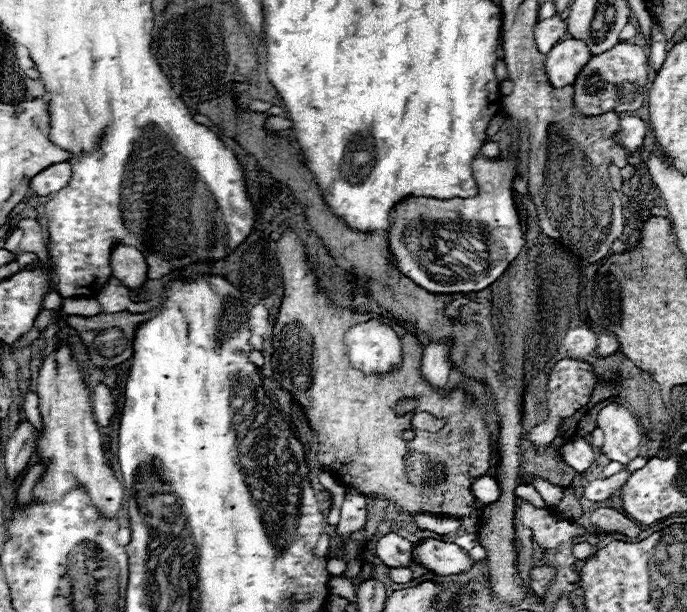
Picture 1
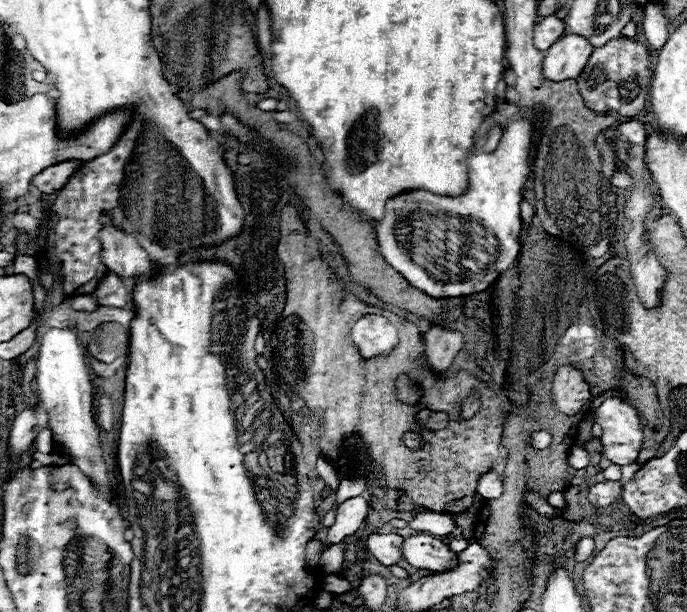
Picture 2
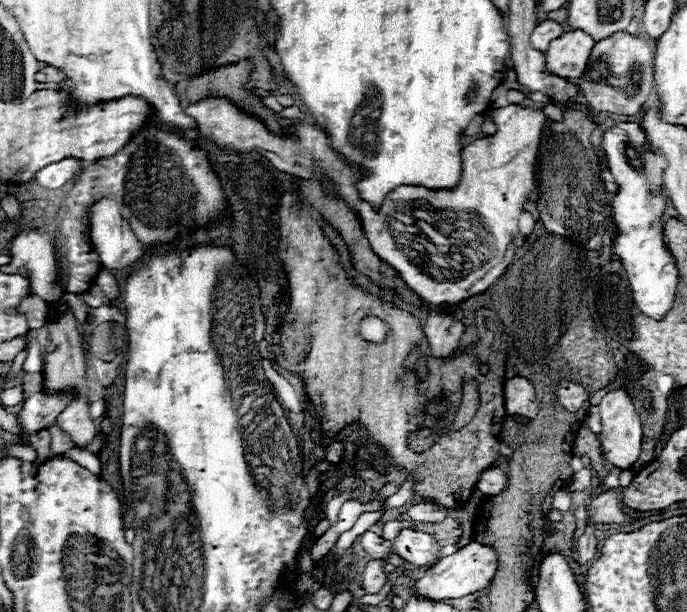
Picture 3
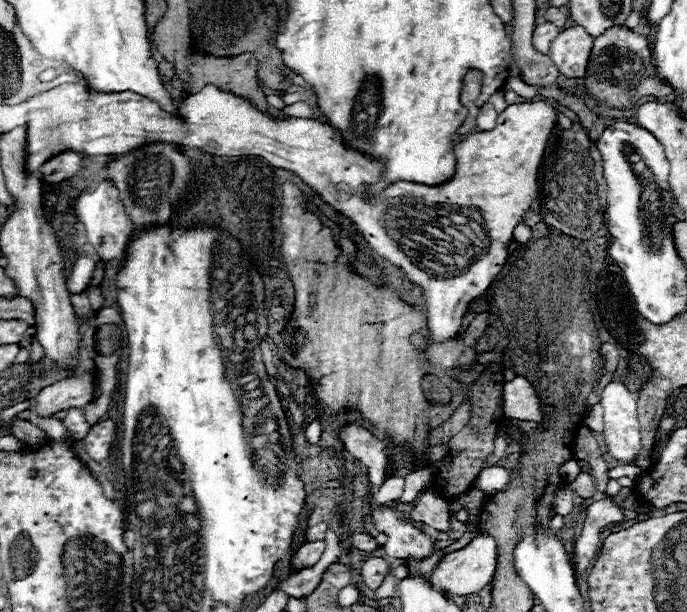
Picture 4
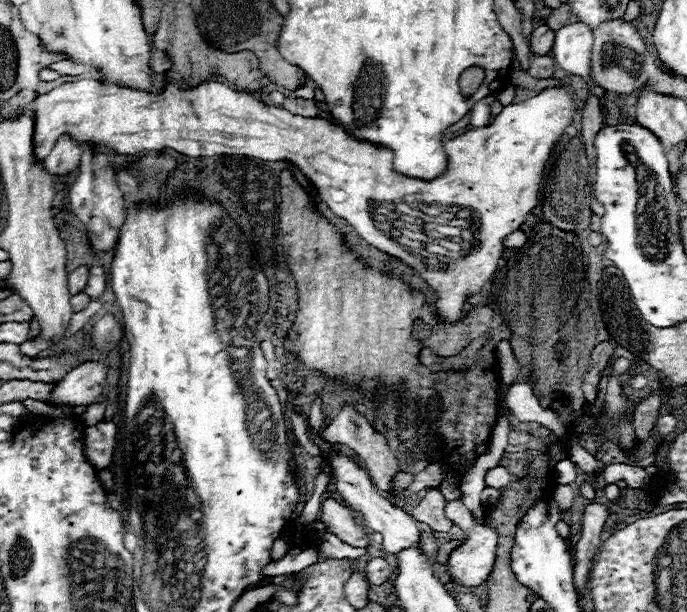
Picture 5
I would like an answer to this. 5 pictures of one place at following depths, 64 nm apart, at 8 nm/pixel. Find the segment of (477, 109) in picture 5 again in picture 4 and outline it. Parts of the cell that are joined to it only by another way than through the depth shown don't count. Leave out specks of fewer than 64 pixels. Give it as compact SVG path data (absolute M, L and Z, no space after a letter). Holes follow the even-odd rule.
M484 104L480 108L480 114L478 114L476 122L478 122L478 130L484 130L484 132L492 130L496 126L496 110L490 104Z

